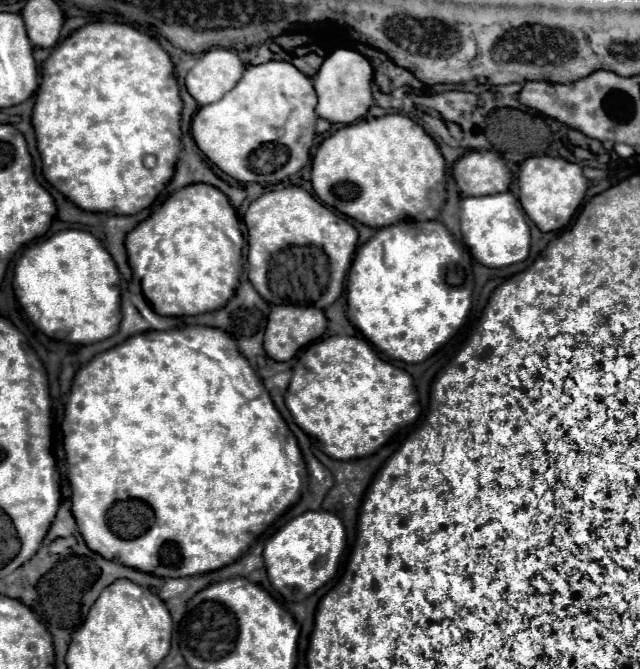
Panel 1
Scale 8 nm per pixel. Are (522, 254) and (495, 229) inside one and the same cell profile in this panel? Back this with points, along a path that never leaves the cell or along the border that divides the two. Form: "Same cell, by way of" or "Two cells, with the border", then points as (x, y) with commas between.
Same cell, by way of (507, 258)

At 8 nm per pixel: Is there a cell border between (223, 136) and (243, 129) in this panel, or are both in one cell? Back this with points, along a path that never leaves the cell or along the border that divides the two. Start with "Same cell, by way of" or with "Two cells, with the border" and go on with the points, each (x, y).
Same cell, by way of (233, 133)

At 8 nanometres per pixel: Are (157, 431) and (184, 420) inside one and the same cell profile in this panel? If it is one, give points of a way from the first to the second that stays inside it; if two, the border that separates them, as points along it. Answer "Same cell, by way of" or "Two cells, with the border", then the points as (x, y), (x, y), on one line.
Same cell, by way of (170, 423)

